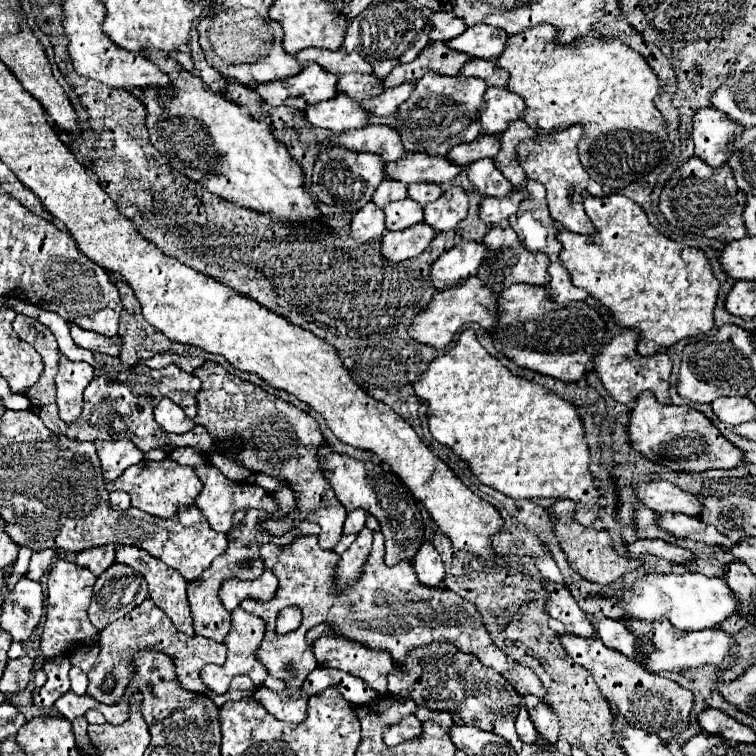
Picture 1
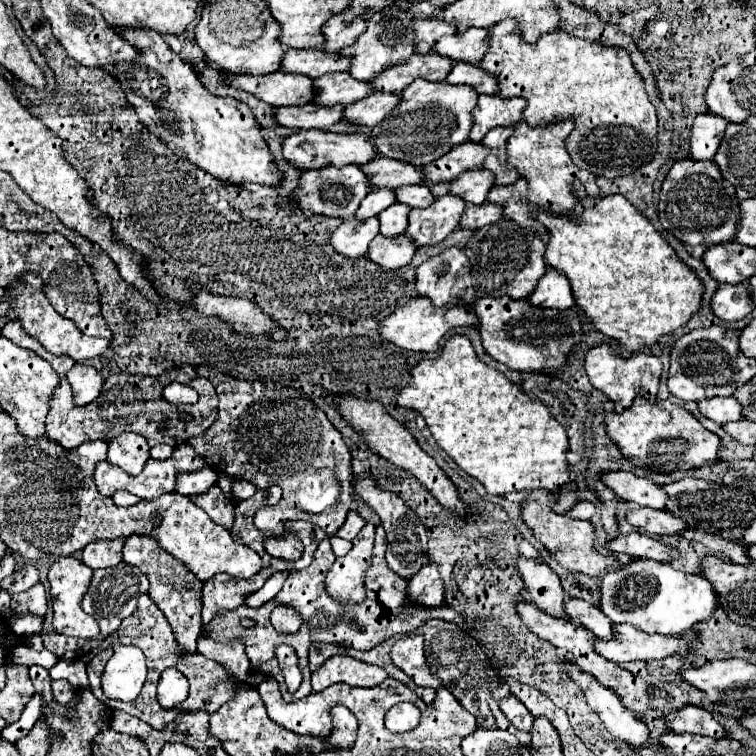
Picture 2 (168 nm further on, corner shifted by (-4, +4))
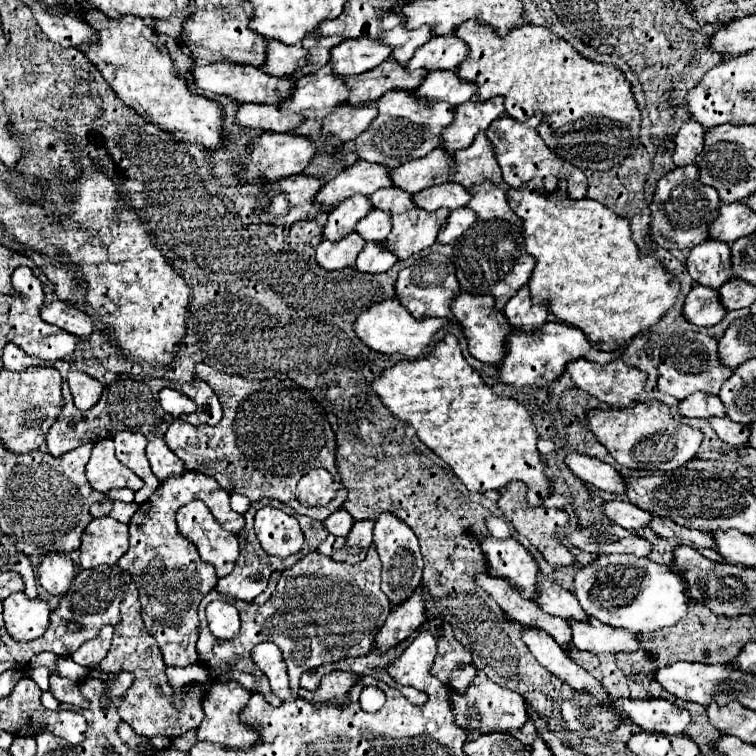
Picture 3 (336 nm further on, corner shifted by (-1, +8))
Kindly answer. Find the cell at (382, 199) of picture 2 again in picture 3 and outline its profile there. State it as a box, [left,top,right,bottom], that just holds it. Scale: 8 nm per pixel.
[323,196,371,242]

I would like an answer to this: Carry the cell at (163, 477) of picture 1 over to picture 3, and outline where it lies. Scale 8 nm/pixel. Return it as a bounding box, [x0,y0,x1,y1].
[87,438,143,492]

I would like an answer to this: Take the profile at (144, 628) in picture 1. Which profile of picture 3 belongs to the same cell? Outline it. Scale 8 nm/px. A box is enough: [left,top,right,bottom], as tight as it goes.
[95,582,203,738]

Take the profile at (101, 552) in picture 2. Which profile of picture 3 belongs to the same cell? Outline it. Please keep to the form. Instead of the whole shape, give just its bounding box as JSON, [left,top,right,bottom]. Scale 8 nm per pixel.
[81,518,129,568]

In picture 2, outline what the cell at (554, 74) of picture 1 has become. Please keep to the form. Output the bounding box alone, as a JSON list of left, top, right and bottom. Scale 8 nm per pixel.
[480,20,658,176]

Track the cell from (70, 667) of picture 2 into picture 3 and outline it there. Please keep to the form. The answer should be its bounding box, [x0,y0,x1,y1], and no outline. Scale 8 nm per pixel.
[29,668,49,692]

